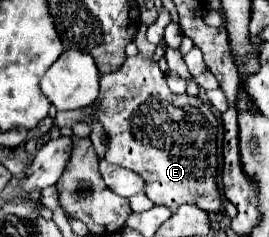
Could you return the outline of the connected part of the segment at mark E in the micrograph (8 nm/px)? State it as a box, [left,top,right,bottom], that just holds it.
[95,24,221,214]

